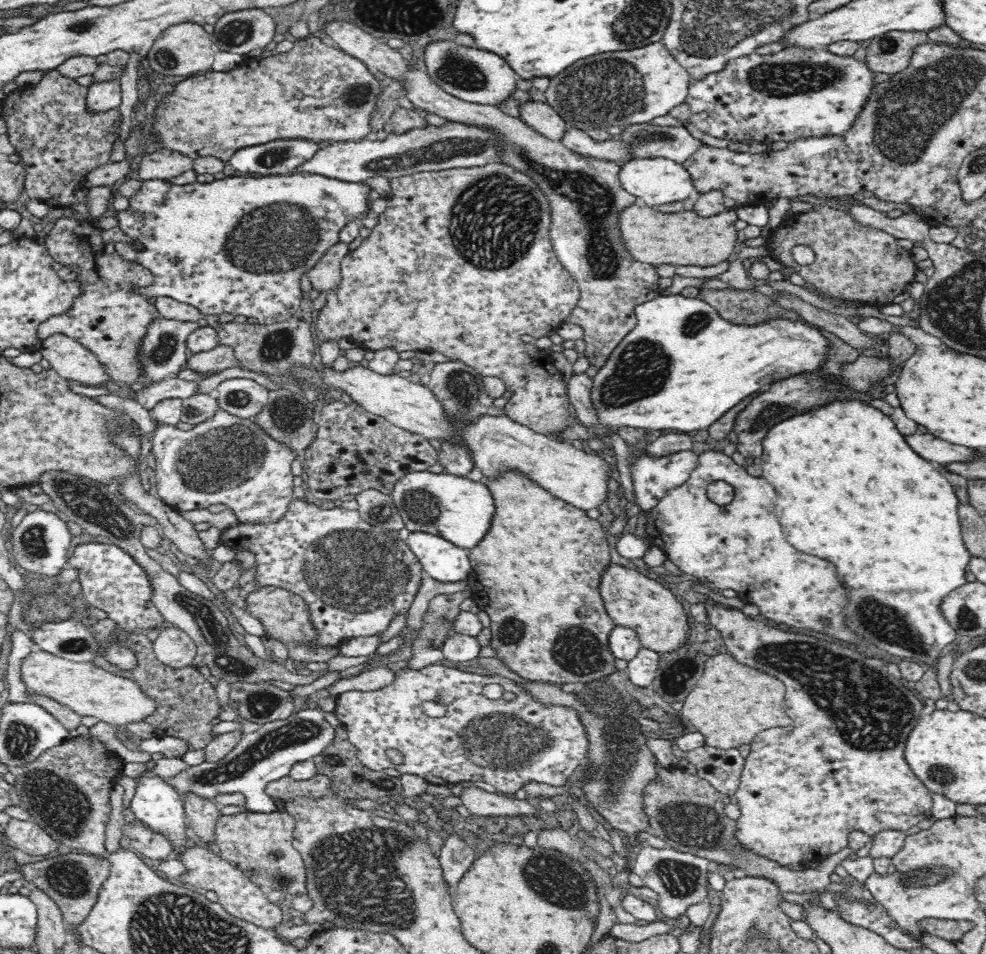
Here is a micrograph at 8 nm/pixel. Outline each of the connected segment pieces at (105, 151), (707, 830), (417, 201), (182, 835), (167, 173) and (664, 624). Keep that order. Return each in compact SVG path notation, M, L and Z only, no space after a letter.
M57 69L46 71L46 74L40 78L40 82L36 84L30 83L26 86L21 86L18 90L15 90L2 101L2 116L6 121L8 140L12 146L14 146L15 152L20 155L21 162L24 163L24 186L23 191L26 192L26 196L29 198L35 198L36 200L43 201L48 207L64 207L68 208L76 202L75 192L82 188L84 180L87 174L90 174L92 170L104 164L112 163L110 155L112 154L112 146L114 141L119 135L119 124L121 119L121 112L119 107L112 108L112 110L106 110L106 112L91 112L87 107L87 92L88 88L80 85L76 79L68 79Z
M655 763L656 778L644 786L642 792L642 811L649 818L649 832L665 842L665 846L678 852L695 854L696 856L728 865L730 870L743 870L746 877L770 879L781 892L806 892L806 890L824 890L830 884L830 873L850 854L858 857L869 855L872 842L854 850L850 846L826 856L818 867L795 870L782 866L775 860L756 854L751 848L744 846L735 837L738 824L724 813L724 795L716 790L706 779L690 774L678 766L662 767Z
M500 161L486 166L418 172L413 175L393 178L390 180L390 193L391 195L386 197L386 210L378 215L378 224L371 229L370 235L358 248L350 250L349 254L342 258L339 286L326 291L325 305L316 312L313 325L317 344L338 343L341 339L348 339L356 345L356 348L375 353L390 349L398 353L421 351L442 354L477 369L478 374L483 377L497 376L501 378L507 389L514 392L514 395L505 404L505 413L512 420L545 435L550 432L558 432L564 426L568 426L570 422L574 422L575 417L567 394L567 381L552 363L552 357L544 353L543 350L530 344L524 344L520 339L525 334L538 339L555 332L566 321L570 310L576 306L578 298L580 298L580 287L558 262L556 253L550 244L550 238L548 238L550 216L552 216L550 202L542 189L538 188L534 179L524 174L522 170L516 170L513 166Z
M154 760L140 763L145 767L145 772L136 778L135 793L130 800L130 808L136 815L136 819L150 827L154 833L166 835L176 848L177 852L189 846L189 827L186 822L184 803L181 794L176 787L169 784L167 779L159 775L150 775L155 768Z
M160 147L133 162L142 180L169 180L193 169L193 159L181 152Z
M610 565L602 575L599 591L615 624L635 630L642 647L662 654L688 644L691 627L684 607L678 595L656 579L638 573L633 567Z

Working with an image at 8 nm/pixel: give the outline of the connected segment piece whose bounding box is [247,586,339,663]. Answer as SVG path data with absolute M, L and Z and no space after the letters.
M265 586L253 591L247 598L247 612L258 618L264 625L265 634L278 638L286 644L289 657L298 662L326 662L336 656L339 647L304 647L304 642L310 642L314 638L314 629L310 623L308 607L302 597L282 587Z

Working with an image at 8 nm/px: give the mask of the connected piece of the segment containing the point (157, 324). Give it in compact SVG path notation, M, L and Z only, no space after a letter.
M164 317L150 320L146 326L146 335L139 343L139 354L136 357L140 363L140 369L142 369L140 380L138 380L139 384L142 382L160 382L176 376L177 372L186 366L187 359L191 355L187 348L188 336L198 327L198 322L180 322L179 320L168 320Z

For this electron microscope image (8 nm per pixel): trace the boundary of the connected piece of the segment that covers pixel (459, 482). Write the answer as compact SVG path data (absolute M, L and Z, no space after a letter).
M429 471L410 472L402 477L390 496L410 532L436 534L464 549L474 548L484 538L494 516L494 499L484 481L472 482L465 477Z

